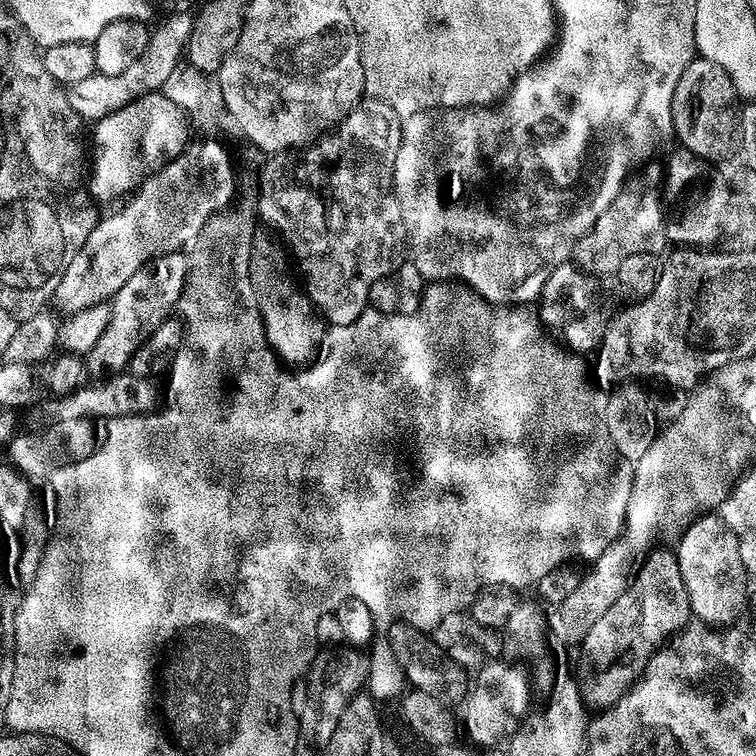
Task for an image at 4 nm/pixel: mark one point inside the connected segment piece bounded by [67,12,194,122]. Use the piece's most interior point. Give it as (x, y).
(94, 97)

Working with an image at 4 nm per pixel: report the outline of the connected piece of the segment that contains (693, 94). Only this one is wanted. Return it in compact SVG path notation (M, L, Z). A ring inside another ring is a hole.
M697 58L682 70L672 99L672 131L683 147L705 161L716 160L731 148L733 151L738 136L738 97L730 74L722 66Z

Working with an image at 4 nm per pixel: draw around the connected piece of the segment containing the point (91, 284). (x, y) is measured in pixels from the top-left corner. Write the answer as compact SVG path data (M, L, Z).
M193 139L171 162L146 177L140 187L119 205L120 212L110 213L105 220L104 217L97 219L94 230L90 230L90 238L82 242L82 250L78 250L78 254L74 254L74 262L66 266L62 282L58 282L55 303L60 303L65 308L65 313L71 314L86 306L111 301L113 294L122 290L122 285L133 276L134 270L138 270L155 256L179 252L187 249L191 240L192 243L199 241L200 231L213 216L224 212L237 199L235 196L236 168L232 165L231 154L216 140Z

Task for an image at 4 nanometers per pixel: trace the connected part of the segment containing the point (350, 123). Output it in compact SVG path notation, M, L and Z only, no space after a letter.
M361 98L347 114L340 119L340 123L335 128L324 133L318 139L313 140L310 144L305 144L299 148L293 148L287 152L274 152L267 157L264 169L260 172L260 193L254 196L256 202L256 211L259 219L269 224L271 231L286 245L291 259L294 261L294 268L302 281L302 289L308 296L309 302L317 313L329 325L332 326L350 326L363 313L364 309L369 307L368 295L374 286L382 278L391 276L405 264L406 257L410 252L410 241L406 222L402 216L402 206L396 197L395 182L395 162L398 158L400 143L402 142L402 130L404 129L402 117L392 109L389 104L381 100L371 98Z

